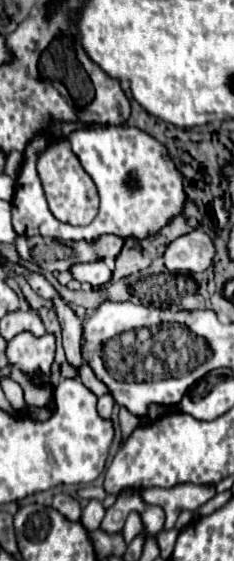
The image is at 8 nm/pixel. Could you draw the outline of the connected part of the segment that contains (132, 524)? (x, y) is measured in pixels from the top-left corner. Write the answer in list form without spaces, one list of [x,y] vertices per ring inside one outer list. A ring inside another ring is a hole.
[[[131,512],[129,514],[129,518],[127,518],[127,522],[125,522],[125,526],[123,526],[123,538],[125,538],[125,542],[129,544],[137,534],[141,534],[141,530],[143,530],[143,526],[141,526],[141,518],[139,518],[139,514],[137,512]]]

